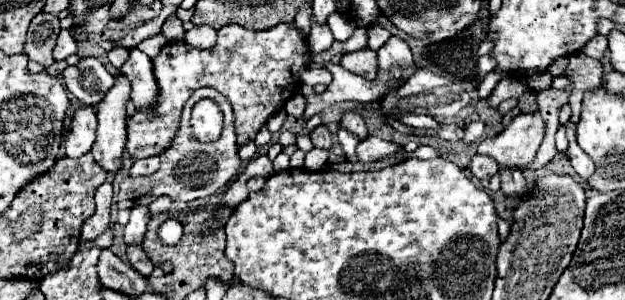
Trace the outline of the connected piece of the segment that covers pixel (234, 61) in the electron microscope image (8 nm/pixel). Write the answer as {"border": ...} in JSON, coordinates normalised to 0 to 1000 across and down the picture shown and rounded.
{"border":[[[358,83],[349,97],[349,143],[342,163],[323,170],[298,150],[294,137],[266,143],[243,210],[256,290],[256,330],[250,377],[214,377],[205,403],[202,497],[214,530],[253,517],[272,483],[285,430],[291,357],[317,290],[342,290],[365,323],[374,363],[381,483],[406,463],[429,390],[451,363],[454,337],[480,297],[483,277],[477,263],[477,237],[496,210],[496,170],[470,83],[445,83],[426,103],[397,103],[381,83]]]}

